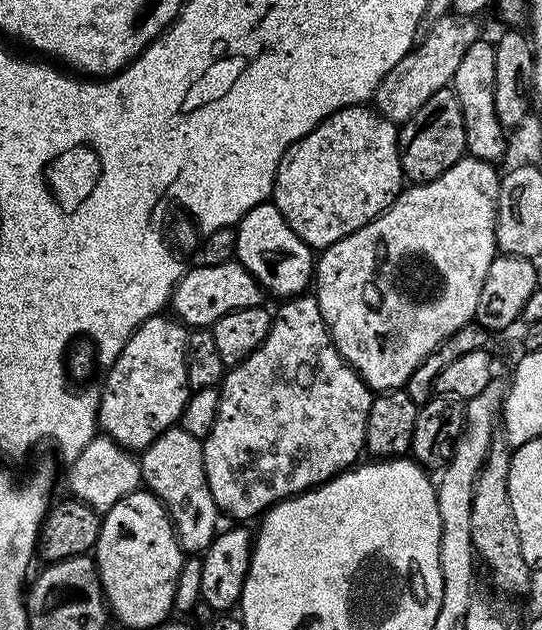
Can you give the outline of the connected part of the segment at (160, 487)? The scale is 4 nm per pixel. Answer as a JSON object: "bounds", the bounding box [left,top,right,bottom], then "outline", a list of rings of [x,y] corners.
{"bounds":[139,425,218,553],"outline":[[[178,425],[161,433],[144,451],[139,452],[140,478],[143,486],[156,495],[168,510],[176,539],[185,552],[203,553],[218,534],[218,512],[214,496],[207,485],[206,468],[203,465],[204,444],[198,437],[190,437]]]}

